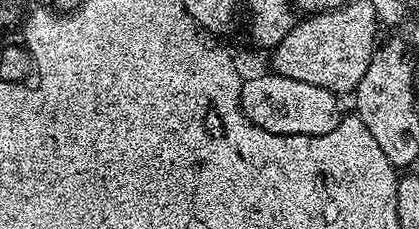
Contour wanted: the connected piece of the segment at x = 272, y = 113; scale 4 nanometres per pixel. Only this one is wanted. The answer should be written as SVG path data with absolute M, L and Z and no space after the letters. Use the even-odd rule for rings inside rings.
M266 71L266 73L261 73L258 77L248 77L246 76L241 83L241 110L243 115L247 115L247 119L251 123L255 123L255 127L259 127L262 133L274 133L275 135L327 135L328 133L338 132L342 128L341 125L341 105L339 102L338 94L327 91L323 87L311 87L311 83L299 83L299 79L287 79L283 75L272 71Z

